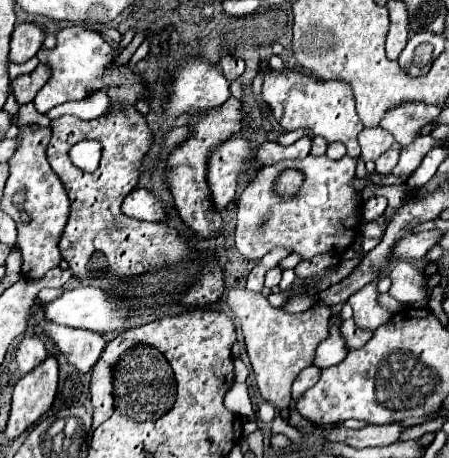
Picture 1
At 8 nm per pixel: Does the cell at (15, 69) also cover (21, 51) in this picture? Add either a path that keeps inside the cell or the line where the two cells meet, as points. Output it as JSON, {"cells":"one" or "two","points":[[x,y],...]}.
{"cells":"two","points":[[10,61],[13,61],[13,63],[26,63],[29,59],[37,56]]}

